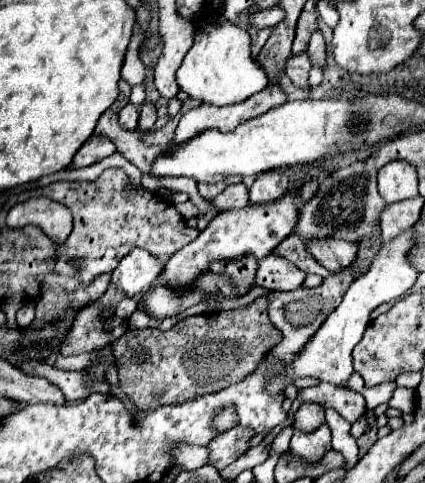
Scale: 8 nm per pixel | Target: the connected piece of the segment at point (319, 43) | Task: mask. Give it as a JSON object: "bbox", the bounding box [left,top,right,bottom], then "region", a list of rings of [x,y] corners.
{"bbox":[307,30,325,68],"region":[[[315,30],[315,32],[313,32],[307,50],[309,50],[311,62],[319,62],[319,64],[325,68],[325,40],[323,40],[321,30]]]}

